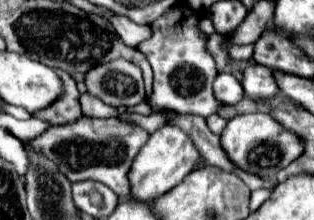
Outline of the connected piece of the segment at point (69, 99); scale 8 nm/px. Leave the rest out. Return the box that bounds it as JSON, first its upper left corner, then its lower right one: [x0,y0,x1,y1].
[33,72,81,124]

